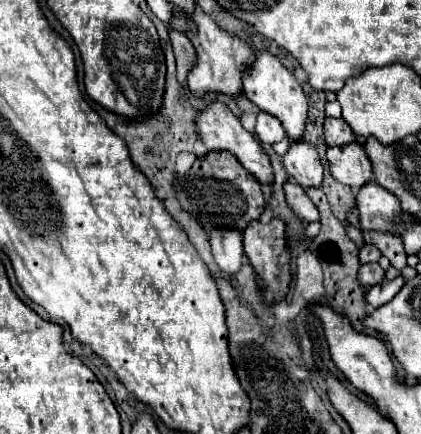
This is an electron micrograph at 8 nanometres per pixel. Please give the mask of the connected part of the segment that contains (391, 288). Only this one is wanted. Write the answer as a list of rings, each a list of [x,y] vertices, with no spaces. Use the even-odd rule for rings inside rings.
[[[396,277],[394,281],[382,281],[382,283],[374,285],[374,287],[370,287],[368,289],[368,303],[372,307],[386,305],[402,289],[402,285],[404,285],[404,279]]]

